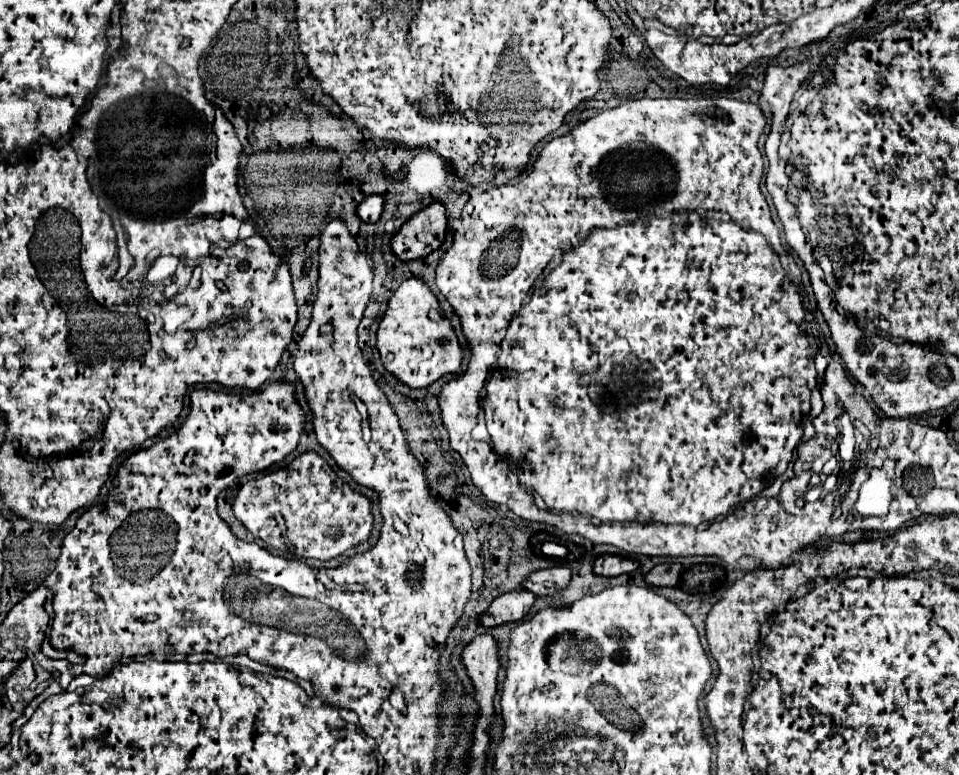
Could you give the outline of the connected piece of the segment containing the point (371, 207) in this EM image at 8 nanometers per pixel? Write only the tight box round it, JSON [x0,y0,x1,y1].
[357,195,383,223]

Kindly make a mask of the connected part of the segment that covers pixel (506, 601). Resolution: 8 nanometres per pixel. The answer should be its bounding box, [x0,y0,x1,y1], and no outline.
[479,589,535,627]

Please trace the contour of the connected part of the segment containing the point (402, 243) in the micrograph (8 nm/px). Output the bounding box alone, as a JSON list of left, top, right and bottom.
[391,203,445,261]

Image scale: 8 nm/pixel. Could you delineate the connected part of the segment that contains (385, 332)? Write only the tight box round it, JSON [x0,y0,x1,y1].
[377,277,463,389]

